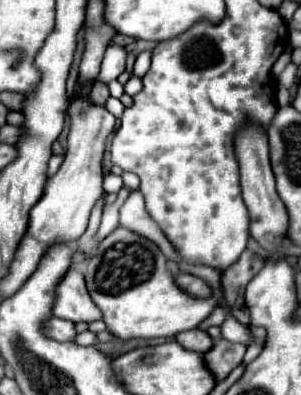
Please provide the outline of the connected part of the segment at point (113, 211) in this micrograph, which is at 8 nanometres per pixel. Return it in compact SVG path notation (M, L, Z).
M121 189L121 191L119 191L119 199L117 199L113 205L107 205L107 207L103 209L101 225L99 225L97 233L95 233L97 243L103 241L103 239L117 227L117 221L119 221L119 207L121 207L121 203L127 199L127 195L129 195L129 191L127 191L127 189Z

